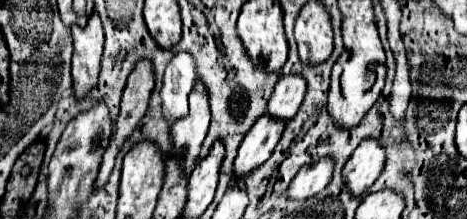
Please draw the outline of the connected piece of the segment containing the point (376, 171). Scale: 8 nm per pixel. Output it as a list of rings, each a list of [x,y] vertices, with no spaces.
[[[375,139],[361,141],[361,145],[353,151],[351,159],[343,169],[349,191],[353,195],[363,195],[381,175],[385,161],[387,161],[385,149],[379,141]]]

